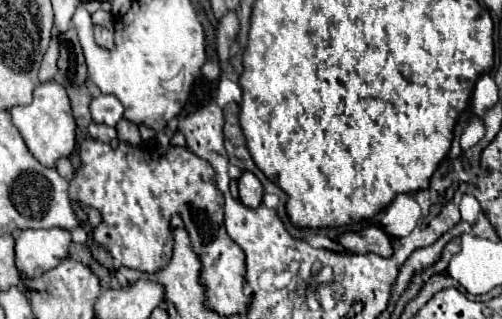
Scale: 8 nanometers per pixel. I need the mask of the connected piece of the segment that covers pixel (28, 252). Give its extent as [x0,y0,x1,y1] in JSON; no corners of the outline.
[16,228,70,278]

